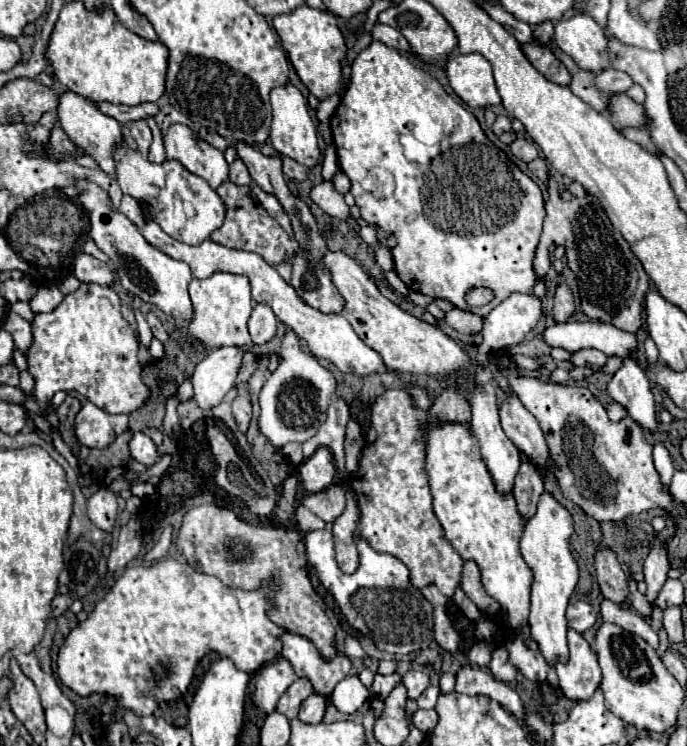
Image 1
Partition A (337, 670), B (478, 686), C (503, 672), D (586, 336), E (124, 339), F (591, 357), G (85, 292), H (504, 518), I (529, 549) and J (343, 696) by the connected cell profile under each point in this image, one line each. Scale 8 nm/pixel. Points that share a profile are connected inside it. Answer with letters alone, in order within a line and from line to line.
A
B
C
D
E G
F
H
I
J

